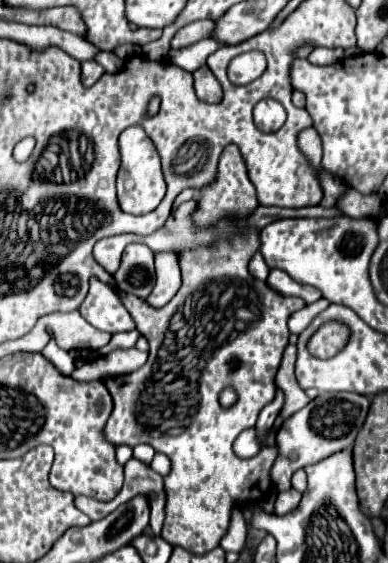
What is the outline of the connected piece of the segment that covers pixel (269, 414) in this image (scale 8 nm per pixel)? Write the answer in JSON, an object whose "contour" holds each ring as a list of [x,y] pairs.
{"contour":[[[277,391],[277,397],[275,397],[267,407],[263,407],[263,409],[261,409],[259,419],[257,419],[257,423],[255,423],[257,439],[259,439],[259,443],[261,443],[261,445],[263,445],[263,441],[265,441],[267,429],[271,429],[271,425],[273,425],[273,421],[275,421],[275,417],[277,417],[277,413],[281,411],[281,405],[283,405],[283,393],[281,393],[281,391]]]}

